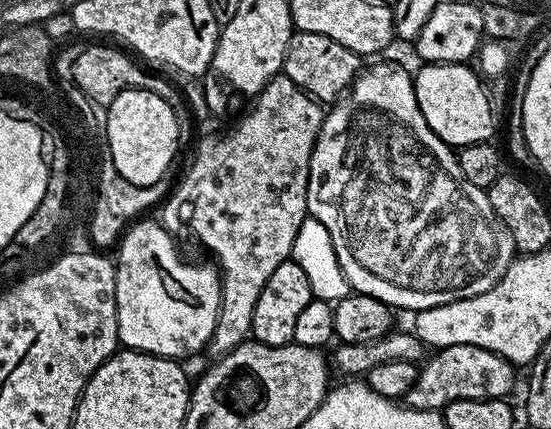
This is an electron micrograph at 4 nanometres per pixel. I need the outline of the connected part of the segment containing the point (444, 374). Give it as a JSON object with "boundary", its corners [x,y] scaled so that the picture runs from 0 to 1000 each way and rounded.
{"boundary":[[[828,802],[788,818],[762,851],[757,888],[731,928],[753,956],[791,960],[828,932],[907,932],[931,904],[933,851],[891,816],[853,802]]]}

